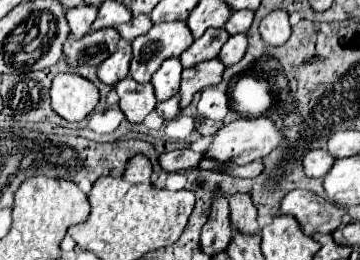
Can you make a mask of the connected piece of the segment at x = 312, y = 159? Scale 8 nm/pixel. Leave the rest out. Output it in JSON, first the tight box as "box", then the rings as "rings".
{"box":[303,149,335,177],"rings":[[[325,149],[309,151],[309,155],[305,155],[303,159],[305,173],[309,173],[311,177],[325,177],[333,167],[333,163],[335,163],[335,157]]]}

